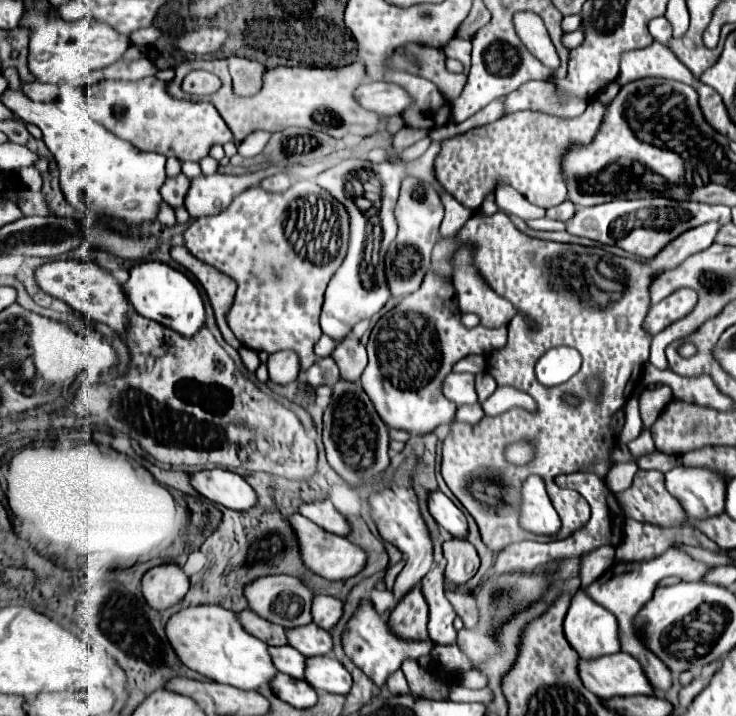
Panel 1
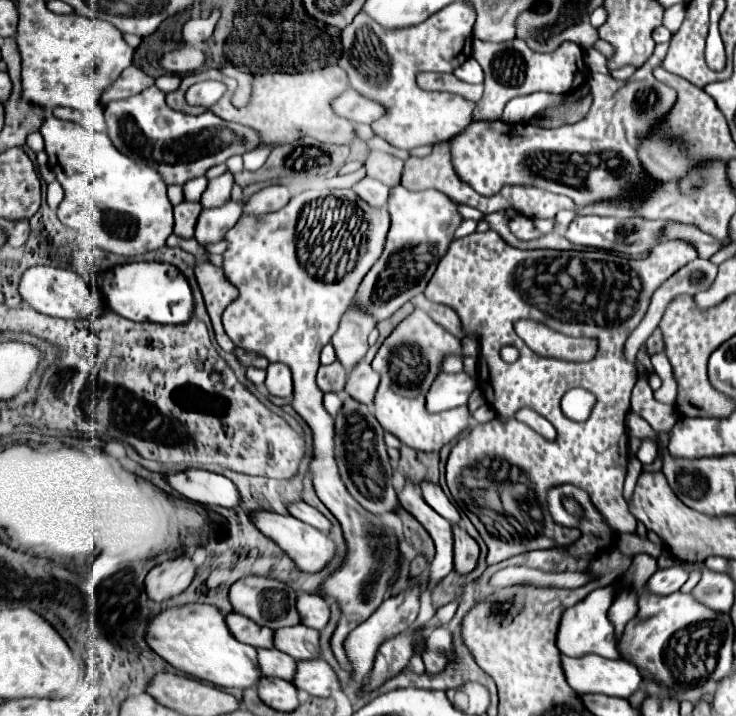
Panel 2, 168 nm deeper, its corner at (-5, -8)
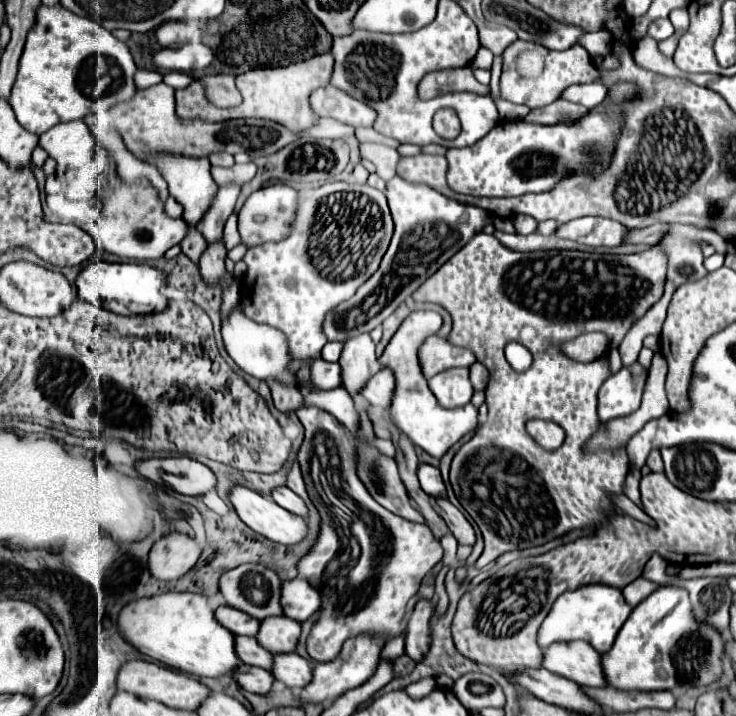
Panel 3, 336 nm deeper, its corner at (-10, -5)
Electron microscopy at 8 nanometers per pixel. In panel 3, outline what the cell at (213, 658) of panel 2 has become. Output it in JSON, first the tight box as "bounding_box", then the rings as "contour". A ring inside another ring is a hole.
{"bounding_box":[119,593,241,677],"contour":[[[163,593],[129,603],[119,615],[119,629],[127,641],[141,653],[189,675],[223,677],[231,675],[241,659],[235,651],[235,635],[225,629],[205,595],[199,593]]]}

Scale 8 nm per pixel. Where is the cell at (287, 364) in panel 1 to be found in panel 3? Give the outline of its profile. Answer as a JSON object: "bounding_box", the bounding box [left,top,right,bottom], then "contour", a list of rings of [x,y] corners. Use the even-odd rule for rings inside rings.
{"bounding_box":[271,381,303,413],"contour":[[[273,381],[271,383],[271,395],[273,395],[273,403],[279,411],[283,413],[289,413],[289,411],[295,411],[299,407],[303,407],[303,395],[301,395],[301,389],[299,385],[295,383],[281,383],[281,381]]]}

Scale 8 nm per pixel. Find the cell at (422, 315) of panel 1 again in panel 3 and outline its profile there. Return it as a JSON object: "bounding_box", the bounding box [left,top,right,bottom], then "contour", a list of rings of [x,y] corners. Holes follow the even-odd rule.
{"bounding_box":[379,311,477,459],"contour":[[[413,311],[397,329],[389,345],[385,347],[383,355],[379,361],[389,367],[395,375],[395,393],[391,399],[391,419],[401,429],[415,445],[419,445],[423,451],[429,455],[441,459],[451,445],[455,445],[465,433],[473,431],[477,427],[477,409],[469,403],[459,409],[443,409],[437,401],[435,395],[431,393],[427,379],[419,373],[421,363],[419,363],[419,347],[425,343],[427,337],[437,335],[441,329],[443,319],[435,311]]]}

